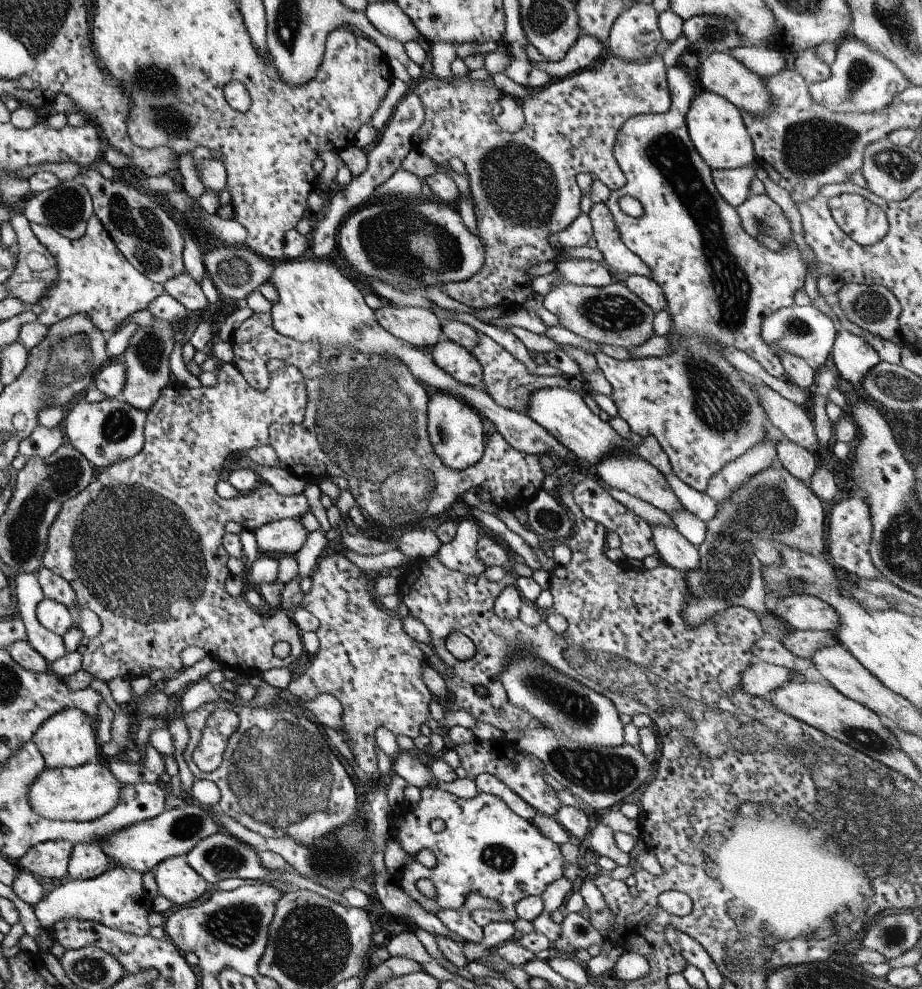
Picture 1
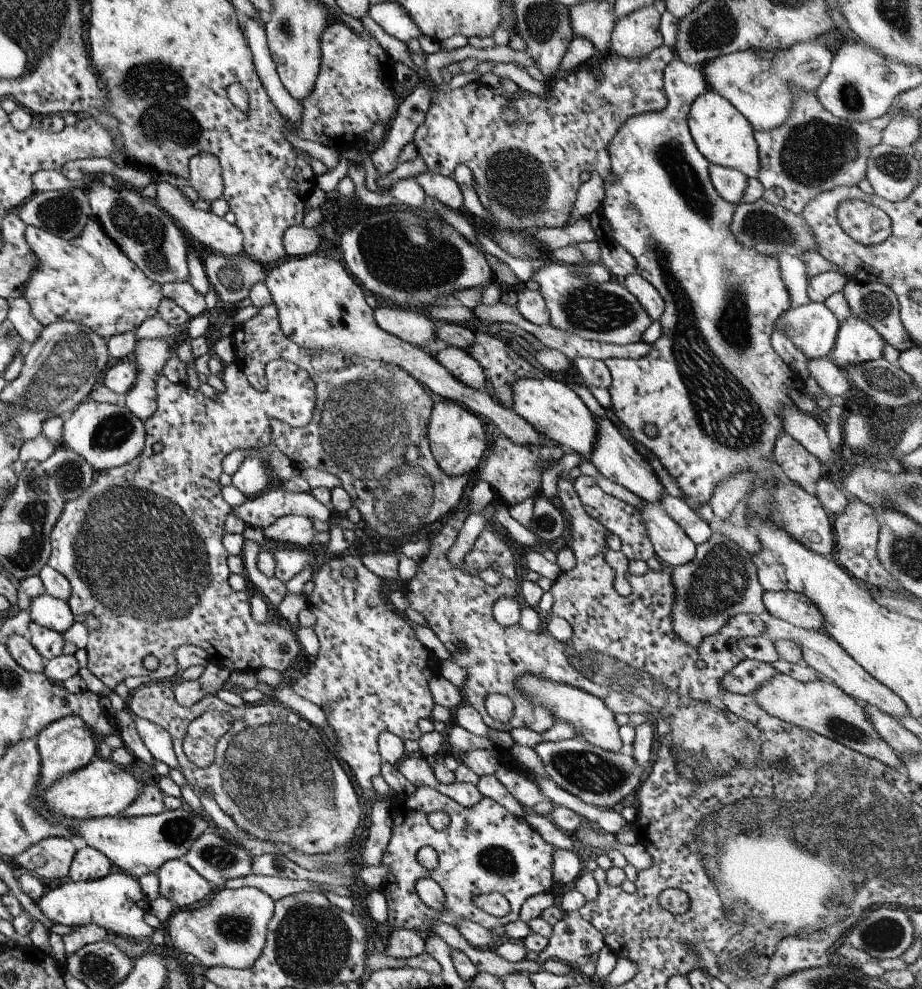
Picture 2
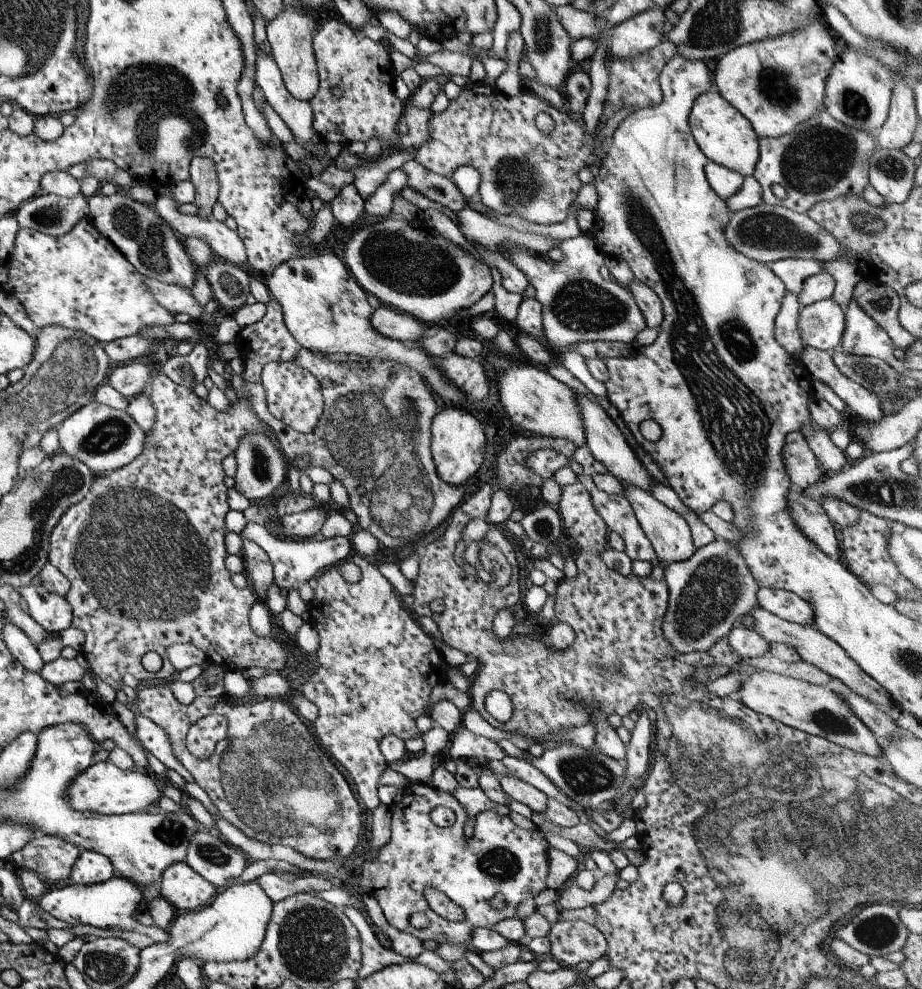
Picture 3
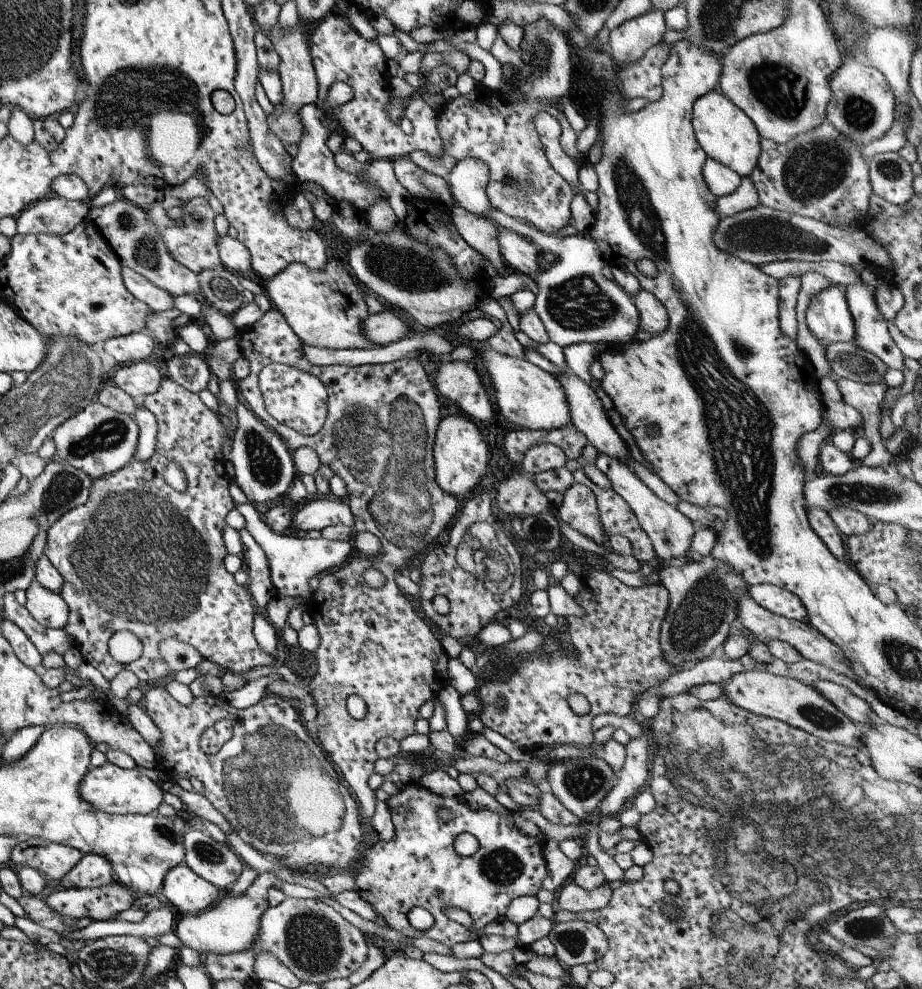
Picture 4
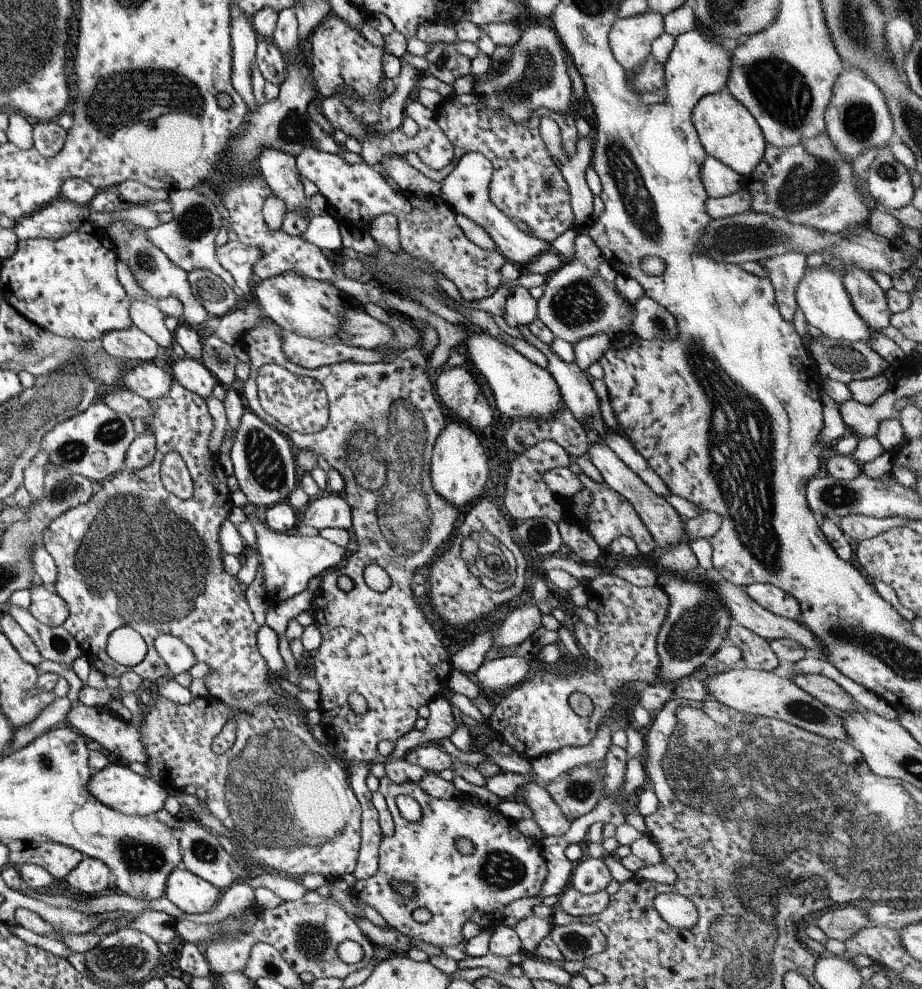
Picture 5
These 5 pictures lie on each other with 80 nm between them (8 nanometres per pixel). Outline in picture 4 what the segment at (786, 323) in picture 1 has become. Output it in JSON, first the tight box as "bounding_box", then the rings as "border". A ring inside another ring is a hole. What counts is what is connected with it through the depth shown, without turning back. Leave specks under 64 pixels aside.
{"bounding_box":[804,284,854,345],"border":[[[829,284],[810,299],[804,320],[807,331],[822,345],[851,342],[854,336],[851,319],[843,292]]]}

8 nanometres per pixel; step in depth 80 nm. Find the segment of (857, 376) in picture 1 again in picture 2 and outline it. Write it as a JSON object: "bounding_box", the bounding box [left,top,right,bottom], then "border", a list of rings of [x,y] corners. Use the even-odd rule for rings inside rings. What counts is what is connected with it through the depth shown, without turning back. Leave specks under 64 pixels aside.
{"bounding_box":[831,314,885,369],"border":[[[850,314],[840,323],[831,351],[832,363],[839,369],[882,357],[885,340],[873,326]]]}

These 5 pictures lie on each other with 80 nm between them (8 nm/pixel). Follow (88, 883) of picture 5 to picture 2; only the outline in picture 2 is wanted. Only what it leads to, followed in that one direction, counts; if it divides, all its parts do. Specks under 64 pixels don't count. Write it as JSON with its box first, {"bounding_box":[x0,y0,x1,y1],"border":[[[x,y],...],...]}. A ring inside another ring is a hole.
{"bounding_box":[68,846,112,882],"border":[[[83,846],[76,850],[68,876],[71,882],[89,882],[107,876],[112,870],[109,860],[101,852]]]}

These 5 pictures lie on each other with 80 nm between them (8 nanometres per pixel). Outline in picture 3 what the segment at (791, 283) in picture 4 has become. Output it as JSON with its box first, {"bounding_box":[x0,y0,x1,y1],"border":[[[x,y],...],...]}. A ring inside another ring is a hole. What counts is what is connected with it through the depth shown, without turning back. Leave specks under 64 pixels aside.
{"bounding_box":[773,290,803,357],"border":[[[785,290],[785,296],[781,298],[779,313],[775,318],[773,336],[775,342],[781,344],[783,350],[787,350],[791,357],[800,357],[803,345],[800,339],[799,328],[797,328],[797,314],[799,314],[798,300],[793,292]]]}

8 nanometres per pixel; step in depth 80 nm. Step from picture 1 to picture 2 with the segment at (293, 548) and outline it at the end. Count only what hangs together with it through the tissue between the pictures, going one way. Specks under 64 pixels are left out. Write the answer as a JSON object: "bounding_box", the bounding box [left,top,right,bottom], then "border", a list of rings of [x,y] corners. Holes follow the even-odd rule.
{"bounding_box":[261,515,317,546],"border":[[[286,515],[273,522],[271,526],[261,529],[263,538],[281,544],[293,544],[294,546],[308,546],[317,536],[311,524],[311,517]]]}

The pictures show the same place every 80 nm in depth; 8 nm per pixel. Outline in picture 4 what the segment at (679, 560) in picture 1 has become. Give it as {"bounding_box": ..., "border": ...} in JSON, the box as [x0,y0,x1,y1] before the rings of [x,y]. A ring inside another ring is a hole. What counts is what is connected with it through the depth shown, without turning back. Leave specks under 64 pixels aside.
{"bounding_box":[593,454,695,560],"border":[[[599,454],[593,461],[593,465],[607,480],[612,489],[629,506],[635,516],[639,527],[649,538],[654,554],[661,560],[684,557],[691,552],[690,543],[694,534],[695,526],[683,514],[680,514],[673,505],[660,500],[649,490],[649,487],[641,483],[641,480],[617,458],[611,458],[609,454]]]}

